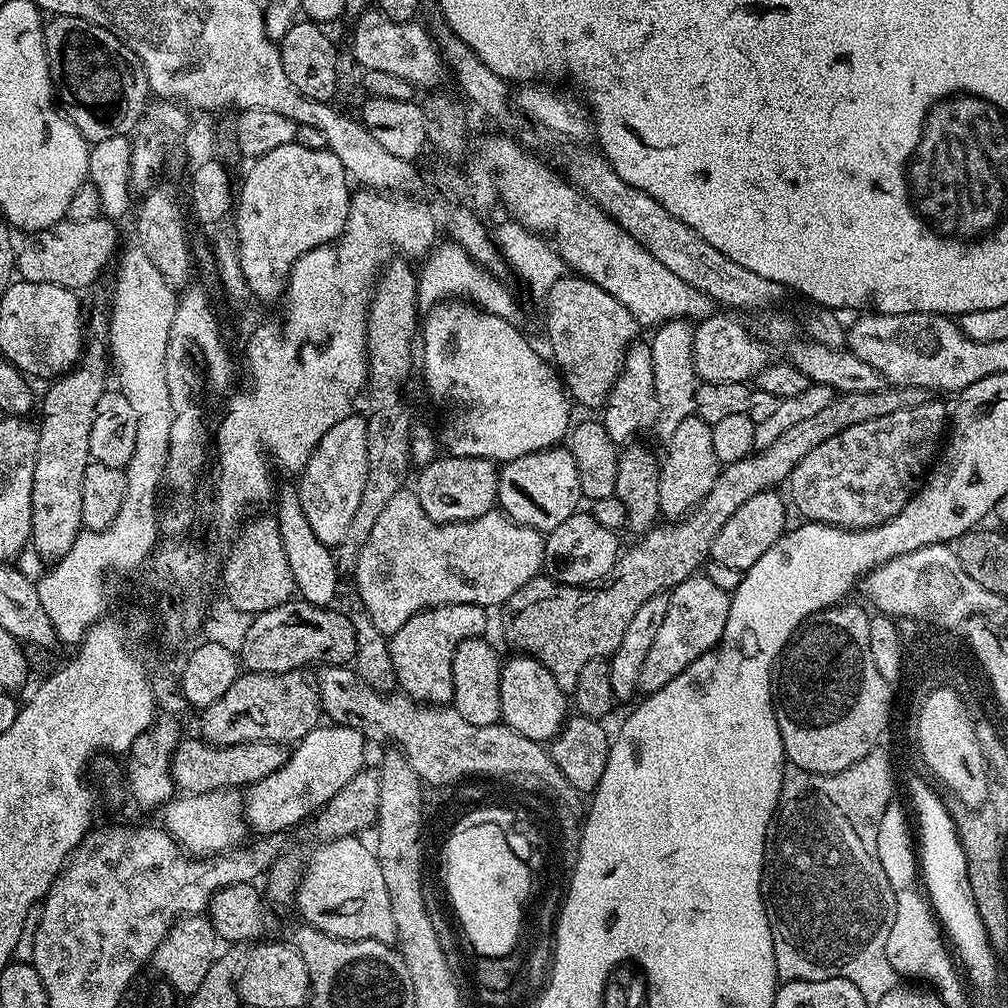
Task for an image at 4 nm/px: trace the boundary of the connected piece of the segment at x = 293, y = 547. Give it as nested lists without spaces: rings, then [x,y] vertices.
[[[284,484],[275,489],[274,492],[274,515],[278,522],[278,530],[282,534],[282,546],[286,546],[286,558],[290,562],[290,570],[294,574],[294,582],[296,583],[296,591],[299,599],[310,602],[319,608],[329,607],[333,602],[332,599],[336,596],[336,579],[338,573],[336,571],[336,557],[333,549],[327,544],[318,542],[318,538],[312,530],[310,524],[306,522],[306,514],[302,511],[302,502],[300,501],[299,491],[295,487],[292,488],[288,484]]]

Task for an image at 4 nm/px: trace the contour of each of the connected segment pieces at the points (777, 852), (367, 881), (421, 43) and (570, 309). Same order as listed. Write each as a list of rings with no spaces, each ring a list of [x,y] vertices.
[[[782,788],[780,791],[776,815],[772,818],[764,843],[764,873],[760,879],[760,893],[774,942],[776,974],[781,981],[846,978],[854,982],[858,990],[862,990],[862,998],[866,998],[869,1006],[875,1006],[879,1000],[886,998],[886,994],[890,994],[890,990],[897,988],[896,971],[886,958],[886,938],[890,938],[890,926],[894,922],[896,895],[890,878],[886,878],[886,870],[882,870],[882,862],[878,862],[878,822],[882,822],[882,814],[893,800],[894,788]]]
[[[343,836],[340,840],[324,842],[319,846],[321,848],[314,849],[312,857],[306,860],[296,891],[294,904],[295,907],[300,907],[300,912],[304,915],[303,923],[339,940],[377,940],[383,944],[395,945],[394,910],[390,906],[390,894],[386,894],[382,866],[378,866],[375,851],[369,845],[367,848],[356,836]]]
[[[369,10],[355,21],[356,33],[352,36],[352,52],[364,70],[382,70],[399,80],[409,80],[413,89],[432,90],[437,87],[440,75],[445,75],[444,61],[441,60],[426,30],[417,22],[407,24],[389,19],[379,10]]]
[[[565,274],[558,282],[554,282],[554,286],[550,286],[546,294],[546,300],[548,300],[548,344],[552,347],[552,356],[557,364],[555,367],[562,377],[563,387],[575,403],[577,400],[588,408],[599,409],[607,400],[622,370],[624,355],[637,339],[636,319],[630,314],[630,310],[626,310],[626,306],[622,306],[622,302],[618,302],[618,298],[606,294],[602,286],[575,274]]]

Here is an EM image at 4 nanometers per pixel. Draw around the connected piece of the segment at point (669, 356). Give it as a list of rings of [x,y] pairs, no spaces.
[[[671,320],[659,325],[650,337],[654,362],[654,390],[658,402],[658,414],[654,432],[667,442],[678,430],[678,425],[694,413],[694,394],[698,377],[694,366],[694,328],[687,320]]]

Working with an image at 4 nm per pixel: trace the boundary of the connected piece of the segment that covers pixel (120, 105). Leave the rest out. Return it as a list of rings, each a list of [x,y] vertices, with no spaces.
[[[52,16],[44,30],[44,49],[48,55],[48,71],[52,73],[55,95],[66,109],[68,119],[76,125],[89,145],[102,142],[102,138],[131,137],[135,133],[150,103],[150,89],[142,62],[134,50],[130,50],[130,46],[122,43],[108,28],[89,20],[77,16]]]

